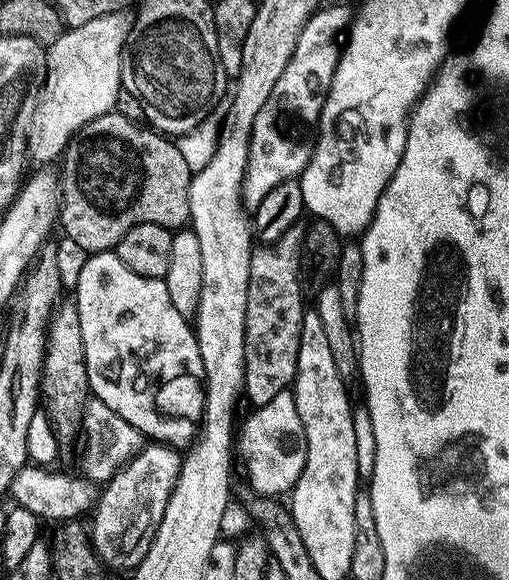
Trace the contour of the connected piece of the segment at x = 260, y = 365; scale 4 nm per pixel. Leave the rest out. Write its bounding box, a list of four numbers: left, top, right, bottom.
[243,228,305,407]

